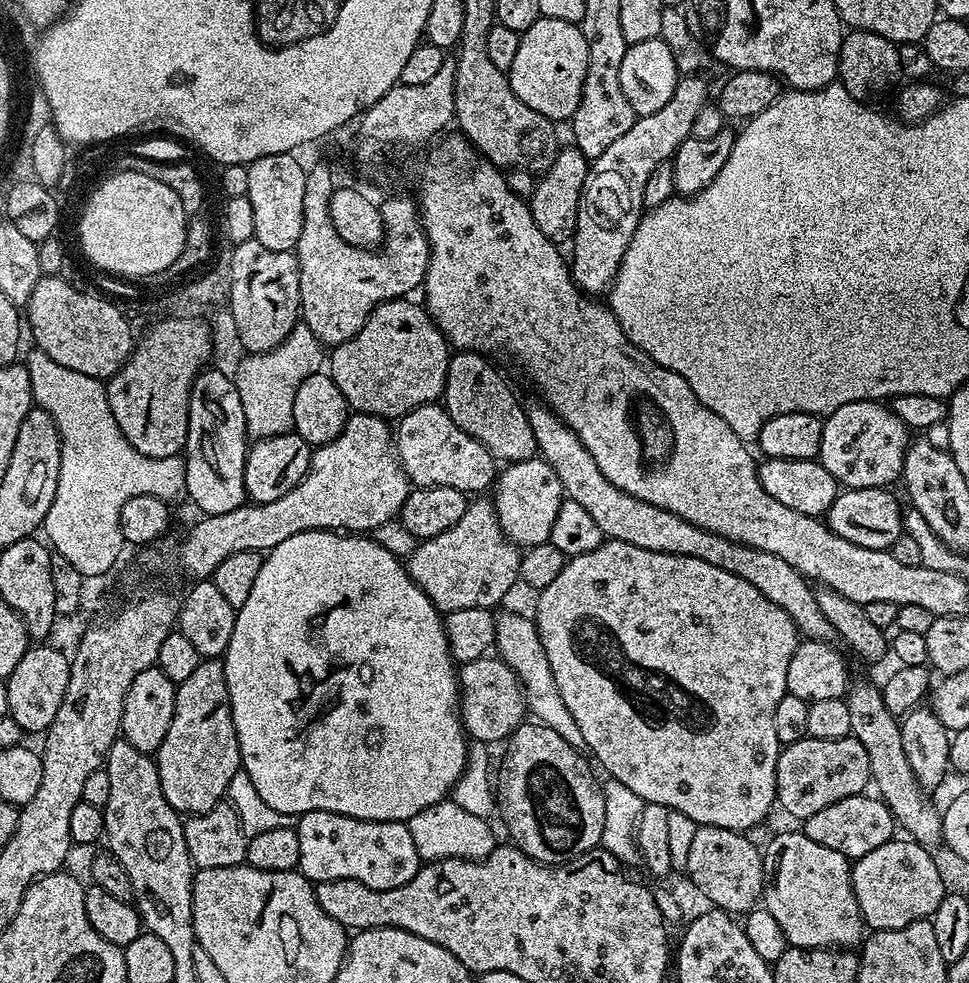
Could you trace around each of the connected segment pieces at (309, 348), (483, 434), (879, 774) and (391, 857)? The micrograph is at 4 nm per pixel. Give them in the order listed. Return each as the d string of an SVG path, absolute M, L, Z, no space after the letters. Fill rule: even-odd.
M297 322L291 334L280 345L269 352L241 355L240 365L234 371L236 389L242 398L242 410L246 414L246 426L249 437L263 438L277 436L283 432L293 431L294 394L298 394L298 386L310 378L310 374L321 371L326 364L326 348L320 339L303 322Z
M456 350L449 355L442 407L466 434L481 440L500 462L530 460L537 455L534 430L528 421L525 405L516 401L512 388L500 377L487 355Z
M853 683L846 693L850 706L850 730L862 746L866 746L866 754L870 758L871 783L876 784L875 791L879 799L892 812L893 821L905 828L907 835L917 844L925 848L935 849L935 844L941 843L942 812L938 807L928 804L925 789L916 781L914 770L910 770L910 762L906 759L906 750L902 746L902 734L897 717L886 710L883 691L872 684Z
M314 810L296 821L300 849L299 872L313 882L353 880L370 886L374 892L408 884L422 866L414 838L404 822L370 822Z

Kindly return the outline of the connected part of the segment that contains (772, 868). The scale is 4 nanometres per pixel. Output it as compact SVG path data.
M802 830L778 833L762 855L762 907L774 914L791 947L848 950L861 943L866 925L860 917L858 898L854 898L852 864L847 856L806 838Z

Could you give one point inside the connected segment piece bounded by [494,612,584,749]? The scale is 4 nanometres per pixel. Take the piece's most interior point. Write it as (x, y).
(517, 639)

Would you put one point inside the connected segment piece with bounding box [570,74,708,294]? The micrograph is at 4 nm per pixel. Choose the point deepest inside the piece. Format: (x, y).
(611, 206)

